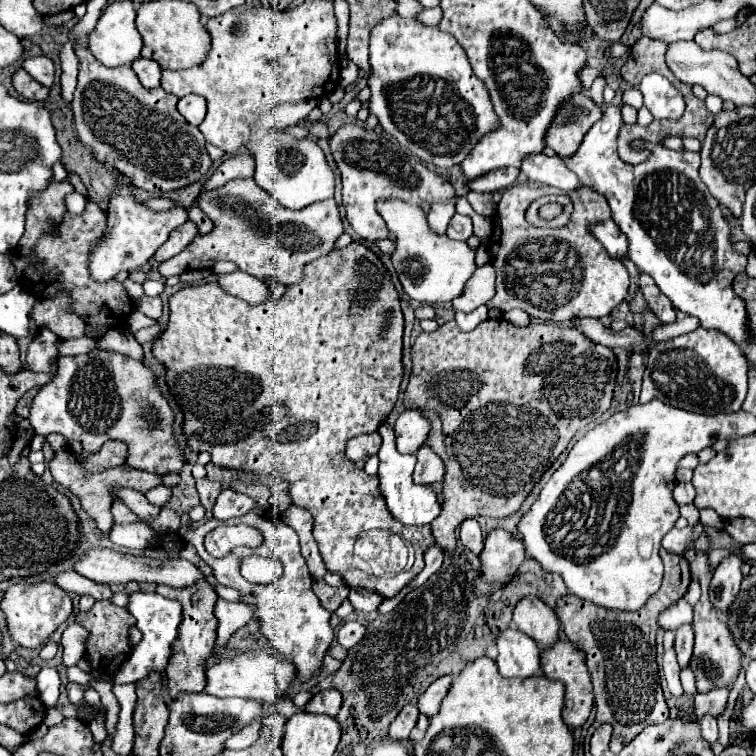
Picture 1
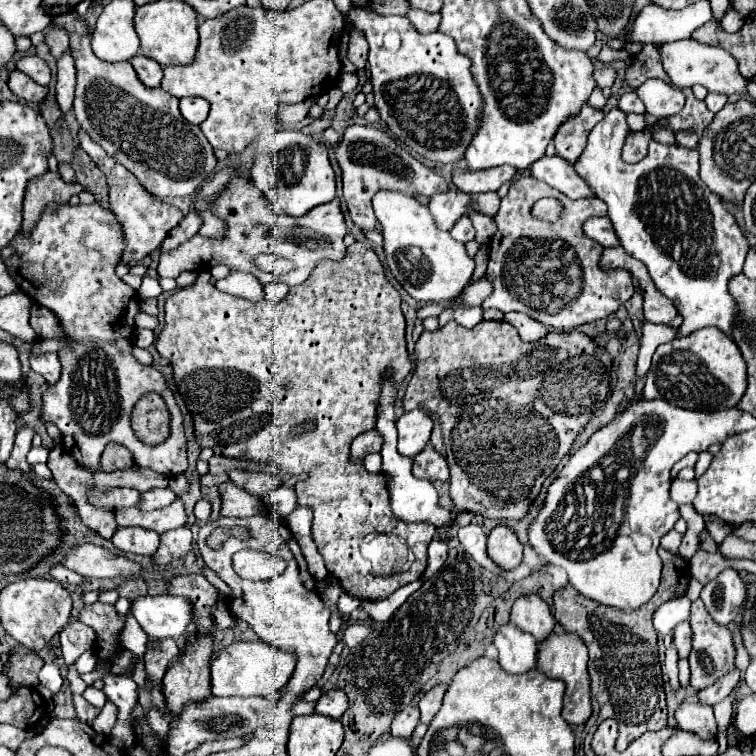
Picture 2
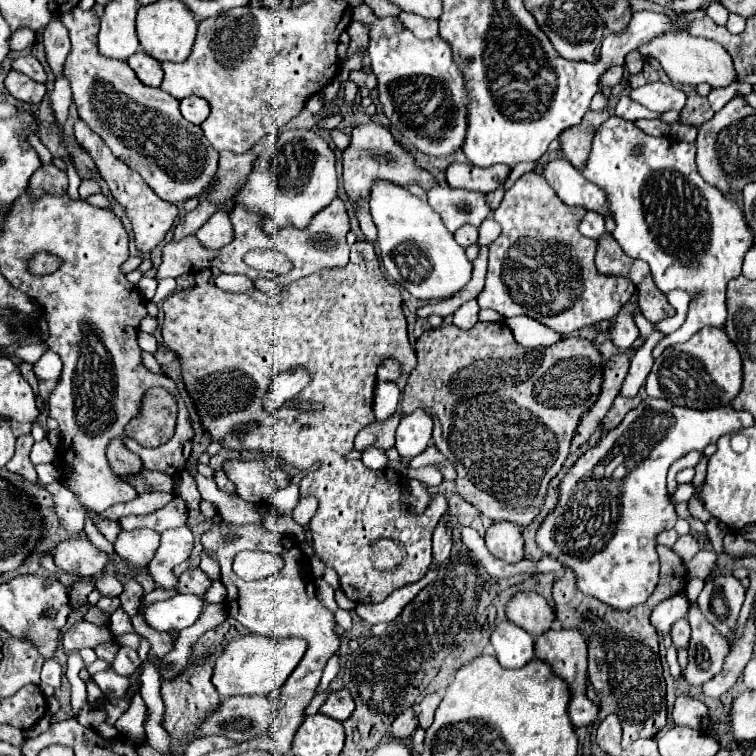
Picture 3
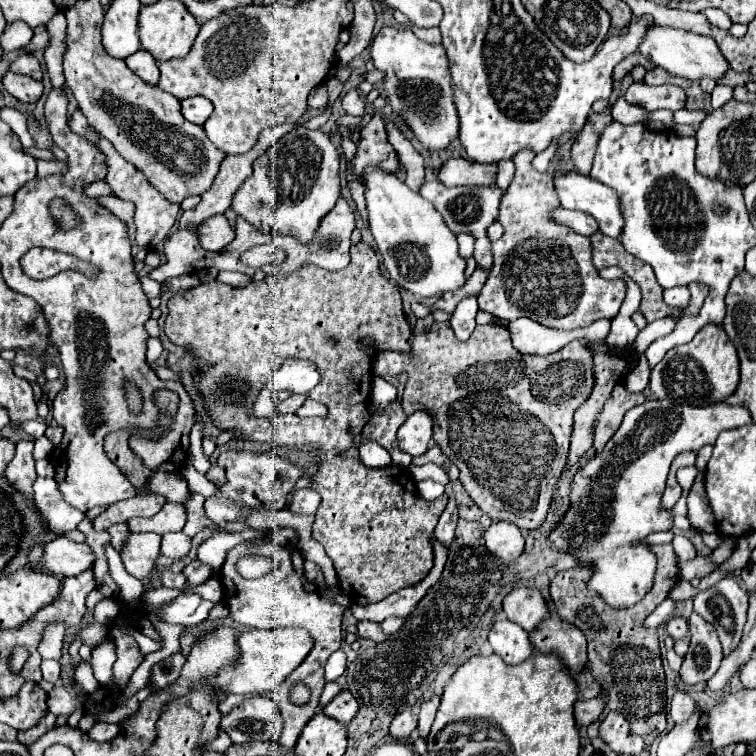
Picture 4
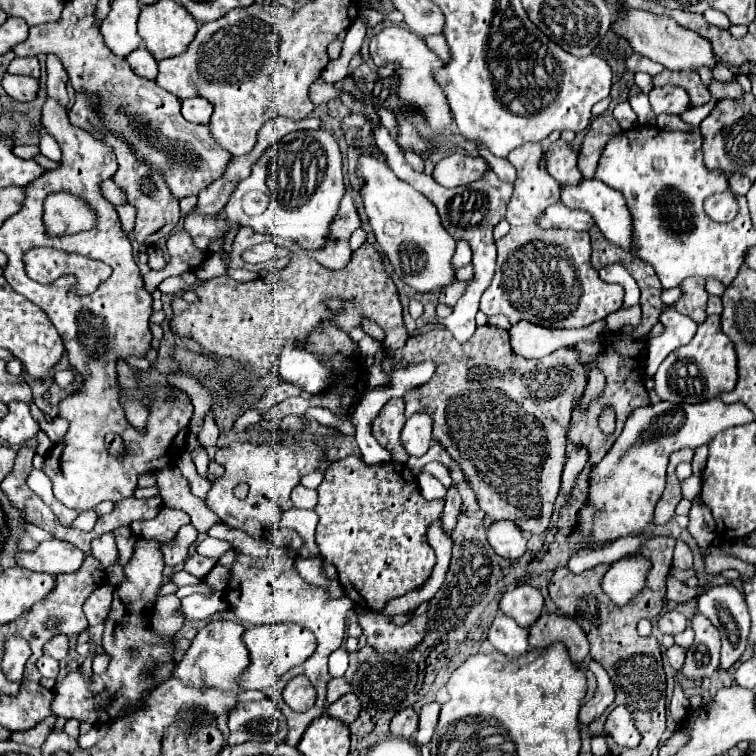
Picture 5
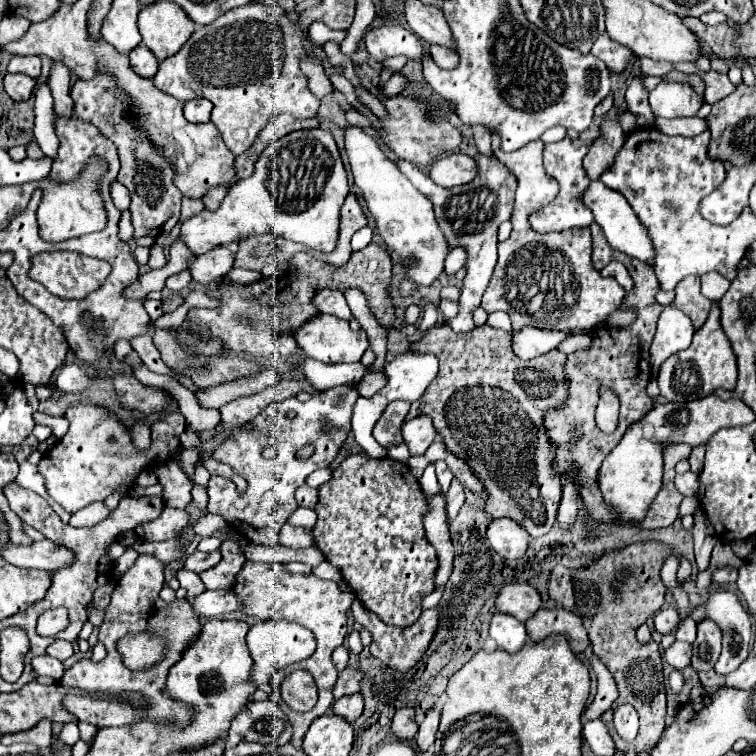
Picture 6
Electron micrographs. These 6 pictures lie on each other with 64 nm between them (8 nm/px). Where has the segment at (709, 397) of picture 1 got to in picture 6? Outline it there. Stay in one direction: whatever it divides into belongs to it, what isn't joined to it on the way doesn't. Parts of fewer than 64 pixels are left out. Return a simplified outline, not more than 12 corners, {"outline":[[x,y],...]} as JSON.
{"outline":[[712,308],[690,348],[658,374],[660,394],[690,402],[736,386],[736,356]]}

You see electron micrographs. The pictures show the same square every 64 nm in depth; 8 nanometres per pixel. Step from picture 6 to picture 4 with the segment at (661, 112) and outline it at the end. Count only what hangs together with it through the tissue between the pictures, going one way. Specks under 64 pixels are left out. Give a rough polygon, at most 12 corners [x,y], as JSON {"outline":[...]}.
{"outline":[[633,83],[624,94],[648,111],[684,108],[686,94],[671,84]]}

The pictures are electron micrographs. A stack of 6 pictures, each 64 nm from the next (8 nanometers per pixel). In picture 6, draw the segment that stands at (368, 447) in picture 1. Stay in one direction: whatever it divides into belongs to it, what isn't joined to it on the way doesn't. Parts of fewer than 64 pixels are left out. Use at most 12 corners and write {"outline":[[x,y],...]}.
{"outline":[[390,402],[374,426],[380,446],[402,442],[410,402]]}

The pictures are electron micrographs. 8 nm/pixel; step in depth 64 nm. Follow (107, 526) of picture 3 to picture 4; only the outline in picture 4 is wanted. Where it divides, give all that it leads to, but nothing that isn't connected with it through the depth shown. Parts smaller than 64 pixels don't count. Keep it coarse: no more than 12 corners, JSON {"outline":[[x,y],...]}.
{"outline":[[114,524],[106,532],[112,538],[112,546],[120,550],[128,528]]}

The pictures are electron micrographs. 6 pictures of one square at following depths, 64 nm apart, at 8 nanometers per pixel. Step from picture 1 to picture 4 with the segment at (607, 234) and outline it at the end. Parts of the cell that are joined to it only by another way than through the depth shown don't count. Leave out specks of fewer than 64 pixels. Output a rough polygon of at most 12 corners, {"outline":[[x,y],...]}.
{"outline":[[558,208],[552,218],[574,232],[592,236],[596,220],[584,212]]}

